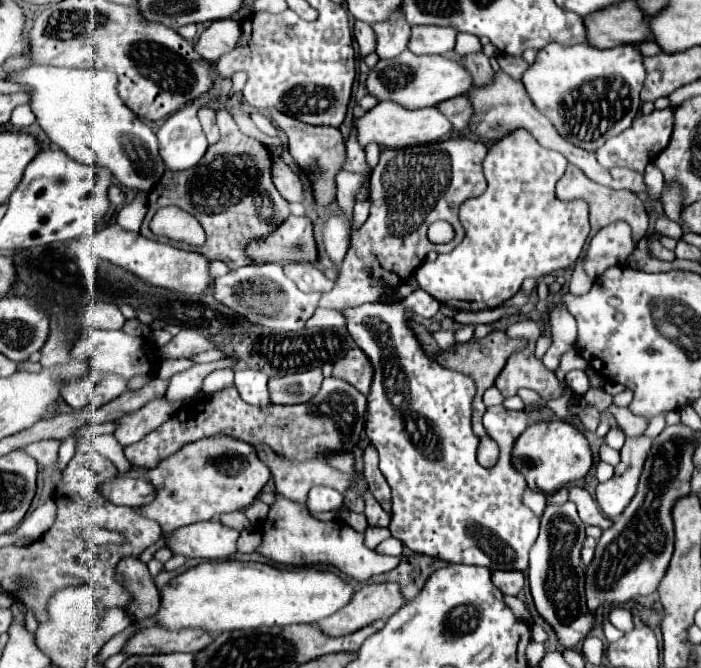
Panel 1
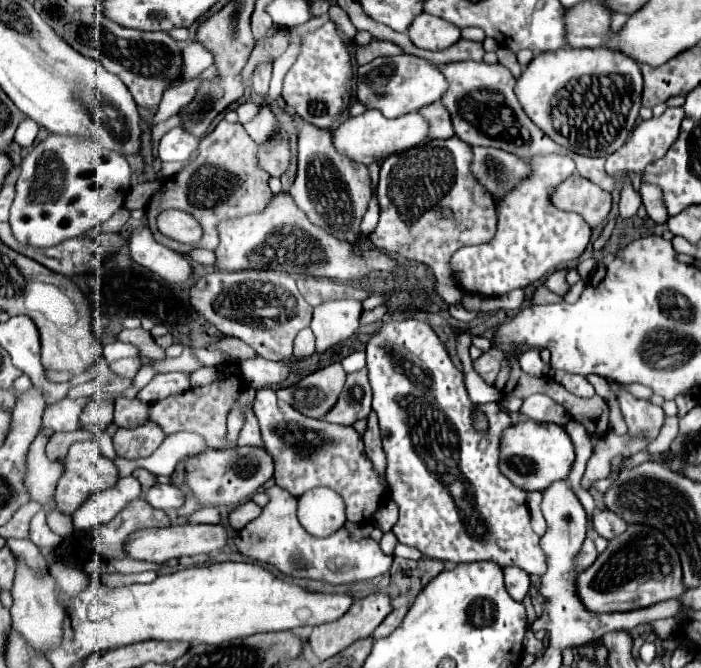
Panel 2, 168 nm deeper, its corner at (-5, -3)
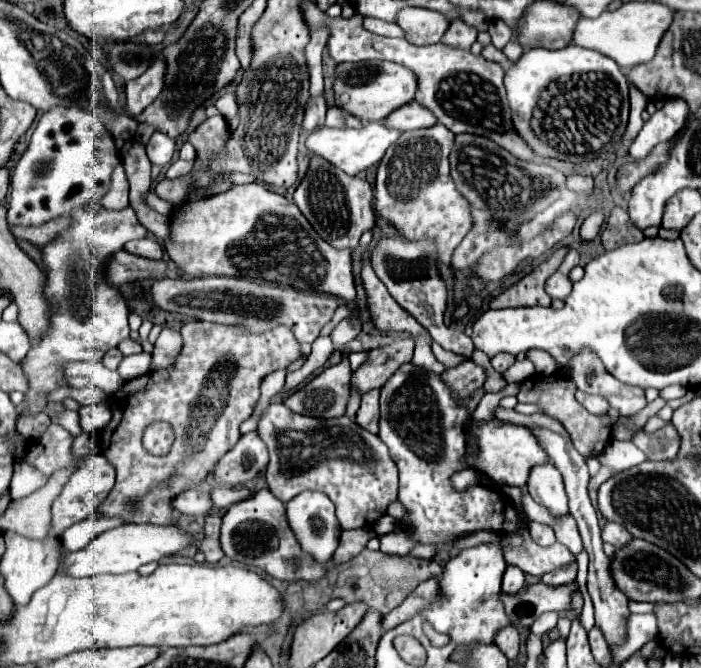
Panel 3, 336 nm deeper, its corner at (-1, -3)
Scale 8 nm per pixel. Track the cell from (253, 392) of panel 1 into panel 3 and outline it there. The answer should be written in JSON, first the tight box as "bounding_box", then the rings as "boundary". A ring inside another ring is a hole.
{"bounding_box":[256,401,398,529],"boundary":[[[272,401],[262,411],[256,431],[260,439],[266,443],[268,453],[270,453],[266,481],[270,479],[270,491],[282,503],[288,503],[292,497],[296,497],[298,493],[306,489],[322,491],[336,505],[336,517],[340,521],[340,527],[356,529],[356,527],[374,525],[386,513],[388,505],[396,501],[398,469],[394,467],[394,461],[388,455],[388,447],[376,435],[370,435],[366,429],[358,427],[356,421],[348,417],[334,417],[334,419],[306,417],[306,415],[290,411],[280,401]]]}

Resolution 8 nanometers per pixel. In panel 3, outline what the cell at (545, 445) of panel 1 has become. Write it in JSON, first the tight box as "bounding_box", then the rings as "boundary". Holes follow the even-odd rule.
{"bounding_box":[466,419,548,487],"boundary":[[[492,419],[486,423],[472,423],[468,427],[468,437],[474,437],[478,441],[480,451],[478,451],[478,455],[466,453],[466,463],[470,467],[480,469],[490,479],[494,479],[496,483],[526,487],[532,467],[548,463],[548,455],[542,447],[540,439],[524,425],[514,425],[514,423],[500,421],[500,419]]]}

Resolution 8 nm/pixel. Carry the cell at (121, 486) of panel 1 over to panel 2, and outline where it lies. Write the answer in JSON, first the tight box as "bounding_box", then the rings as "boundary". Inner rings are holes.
{"bounding_box":[144,485,186,513],"boundary":[[[154,485],[146,495],[144,499],[154,507],[154,509],[162,509],[166,513],[174,513],[178,511],[178,507],[182,507],[186,495],[180,487],[176,485]]]}

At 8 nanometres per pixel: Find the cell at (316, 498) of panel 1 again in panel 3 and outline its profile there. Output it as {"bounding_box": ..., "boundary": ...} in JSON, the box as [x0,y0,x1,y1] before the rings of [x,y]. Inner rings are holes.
{"bounding_box":[286,491,342,563],"boundary":[[[304,491],[296,495],[290,503],[286,503],[286,517],[304,551],[308,551],[320,563],[332,559],[342,529],[338,527],[338,519],[334,515],[334,503],[326,495],[322,495],[320,491]]]}

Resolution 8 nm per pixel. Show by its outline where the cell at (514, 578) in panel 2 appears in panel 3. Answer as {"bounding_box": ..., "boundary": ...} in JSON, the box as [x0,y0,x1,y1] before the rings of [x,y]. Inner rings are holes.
{"bounding_box":[502,567,526,595],"boundary":[[[508,567],[504,571],[504,581],[502,581],[502,591],[508,595],[518,593],[526,585],[526,577],[518,567]]]}

